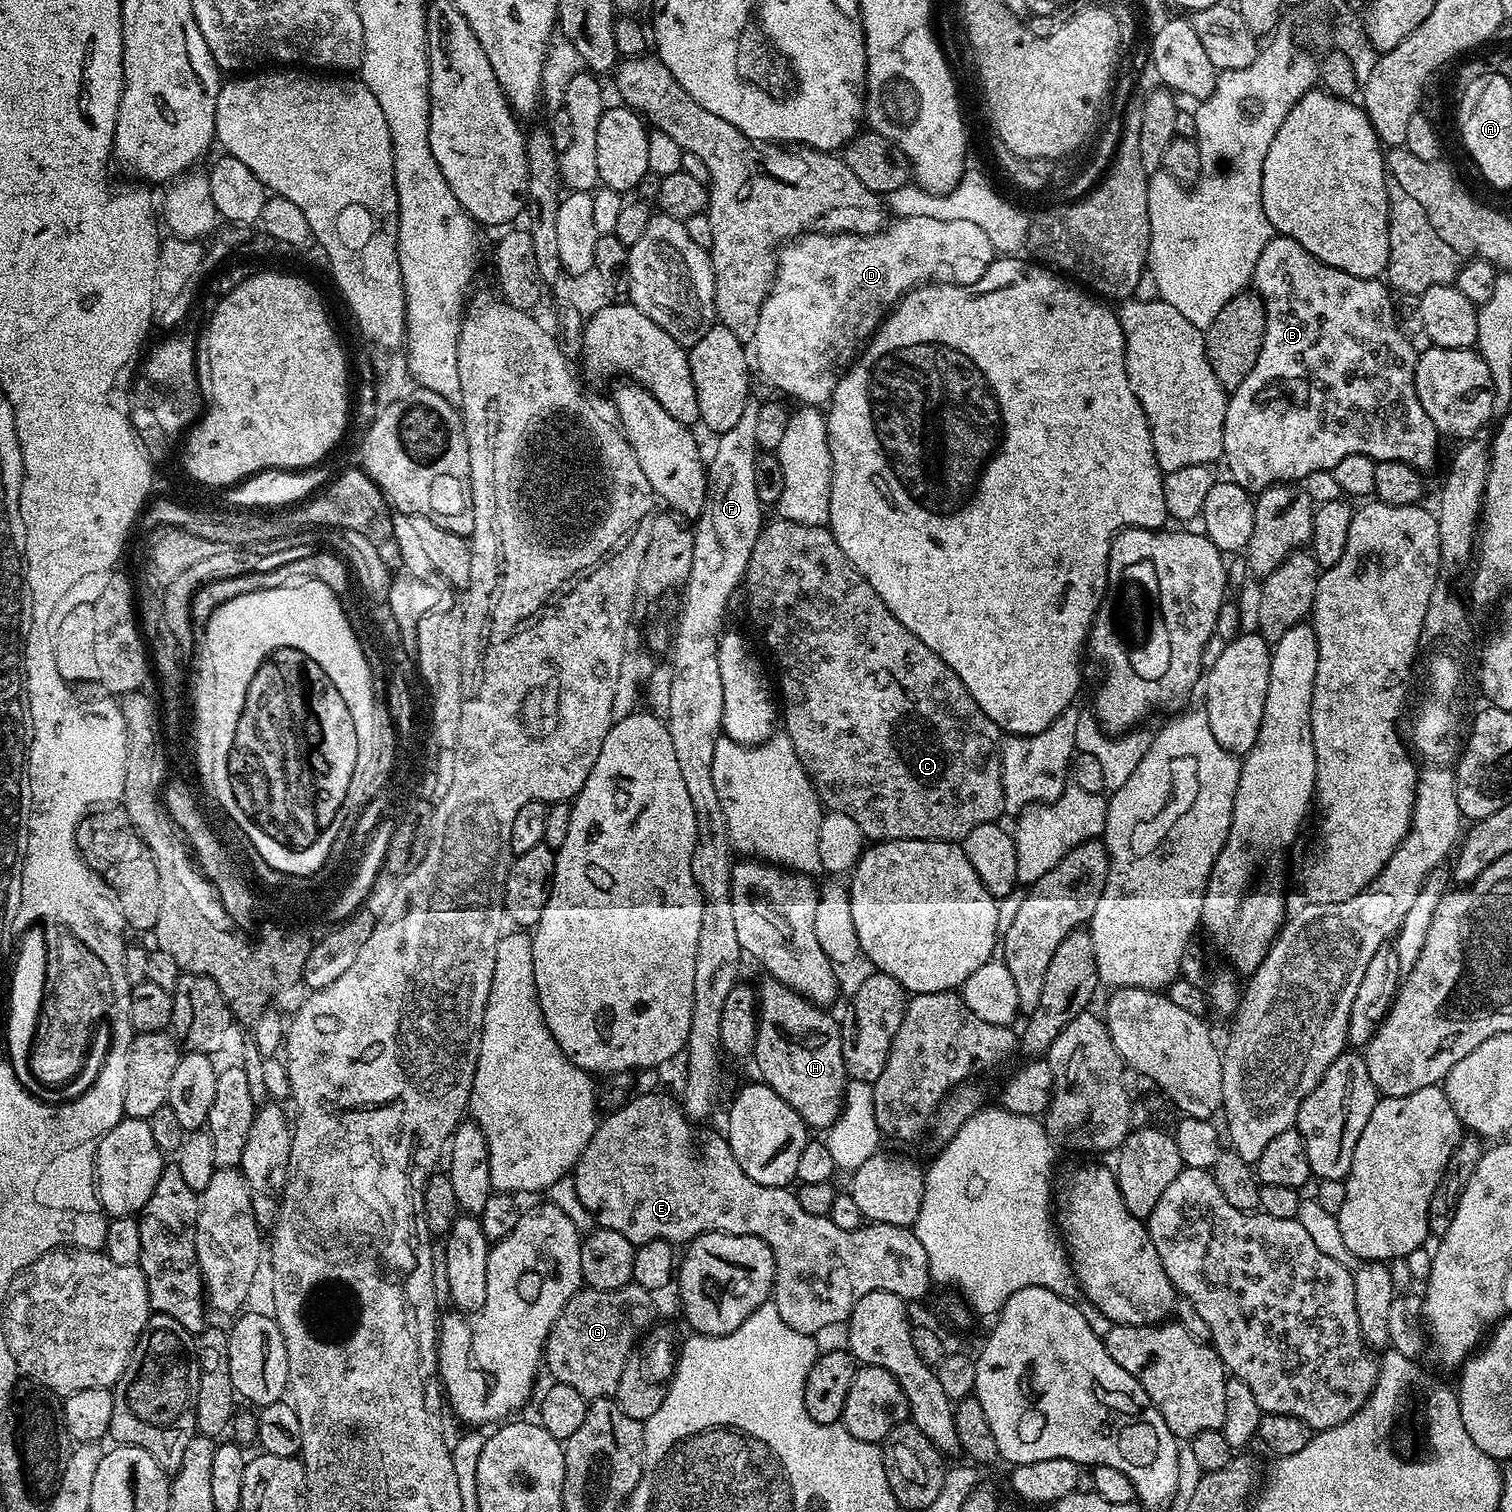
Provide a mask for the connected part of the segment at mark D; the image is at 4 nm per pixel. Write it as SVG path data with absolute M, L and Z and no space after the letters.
M896 218L872 236L854 236L850 232L837 232L835 234L809 232L791 242L785 243L779 249L776 258L776 276L772 280L772 288L768 291L766 302L762 306L762 314L758 314L758 330L750 342L751 347L756 347L756 356L754 352L755 371L757 368L778 391L785 392L786 395L800 400L796 402L799 402L801 405L827 405L834 394L836 383L847 372L848 365L852 363L854 357L861 351L862 345L872 339L872 334L879 328L881 320L895 308L898 301L904 299L905 294L936 277L940 277L943 281L950 284L973 284L978 282L978 278L982 278L982 274L986 274L986 270L992 265L993 259L993 246L981 227L974 226L971 222L942 222L933 218Z

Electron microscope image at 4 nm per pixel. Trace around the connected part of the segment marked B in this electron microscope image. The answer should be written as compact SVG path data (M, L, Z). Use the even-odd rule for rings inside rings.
M1276 234L1266 246L1266 250L1262 250L1262 255L1258 257L1251 287L1264 303L1266 330L1262 338L1262 350L1258 354L1258 362L1254 362L1254 370L1246 374L1246 382L1242 382L1242 386L1238 386L1228 397L1223 459L1228 460L1228 468L1232 471L1230 474L1232 482L1247 488L1252 494L1259 494L1277 482L1303 482L1307 476L1315 472L1330 472L1334 466L1338 466L1338 462L1342 462L1342 458L1348 457L1349 454L1366 454L1377 462L1381 460L1402 462L1417 470L1435 466L1436 447L1442 443L1442 437L1434 422L1430 422L1430 414L1422 410L1422 402L1418 402L1418 394L1414 386L1418 348L1404 337L1403 330L1396 325L1396 308L1392 305L1393 293L1383 279L1354 278L1354 274L1346 274L1334 266L1326 266L1321 260L1314 258L1314 254L1298 246L1294 238Z

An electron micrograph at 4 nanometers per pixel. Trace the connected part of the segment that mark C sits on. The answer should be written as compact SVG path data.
M773 519L773 524L765 523L758 534L758 540L750 554L748 571L744 575L743 587L748 587L748 616L754 627L760 631L766 647L772 651L772 660L776 663L776 676L780 679L778 696L782 701L782 728L793 744L794 753L812 780L820 803L829 812L841 812L858 824L862 834L872 842L882 840L950 840L963 841L974 826L999 821L1000 812L1005 811L1002 774L1000 773L1000 746L1002 729L993 722L974 702L964 683L878 598L874 586L858 574L858 570L842 554L842 546L832 537L831 531L824 526L799 524L793 520Z

